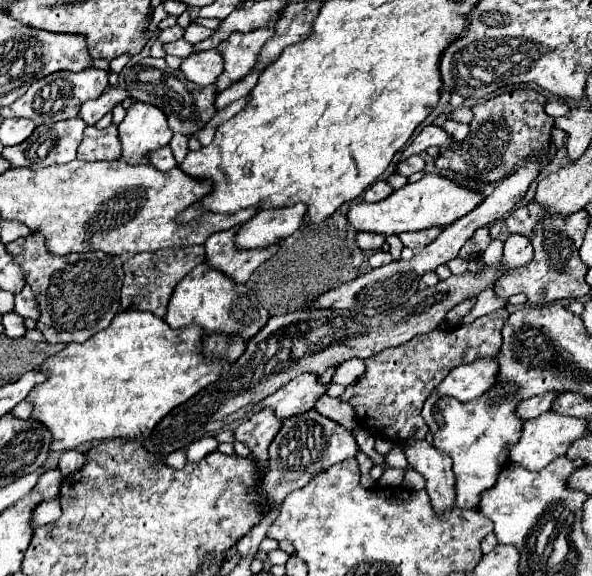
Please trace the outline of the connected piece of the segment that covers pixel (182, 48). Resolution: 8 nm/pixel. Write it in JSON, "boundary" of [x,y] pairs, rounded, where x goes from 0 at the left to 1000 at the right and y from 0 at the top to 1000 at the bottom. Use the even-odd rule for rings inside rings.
{"boundary":[[[301,68],[297,75],[280,75],[280,78],[277,78],[277,89],[280,89],[284,95],[297,95],[297,99],[311,102],[311,99],[318,99],[318,95],[328,92],[328,78],[318,75],[314,68]]]}

